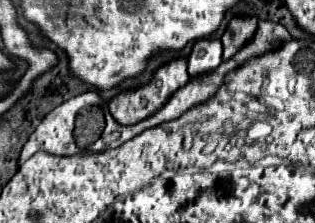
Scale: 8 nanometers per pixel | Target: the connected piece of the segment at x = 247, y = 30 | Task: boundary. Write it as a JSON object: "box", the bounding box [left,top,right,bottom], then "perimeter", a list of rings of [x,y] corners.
{"box":[221,17,257,61],"perimeter":[[[235,17],[229,21],[227,31],[221,37],[223,43],[223,61],[231,59],[231,55],[235,55],[235,51],[239,51],[239,47],[243,47],[243,43],[249,43],[253,39],[257,31],[257,21],[255,17]]]}

